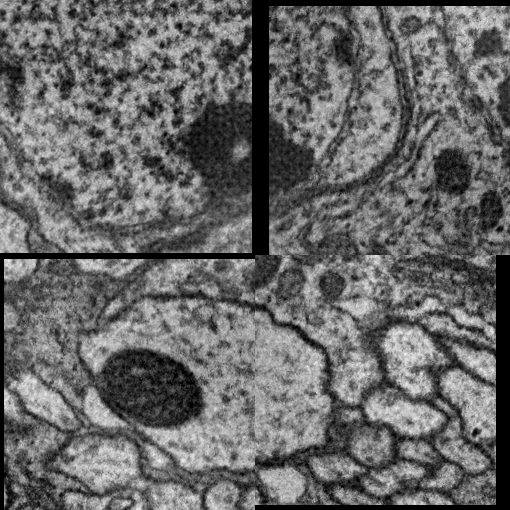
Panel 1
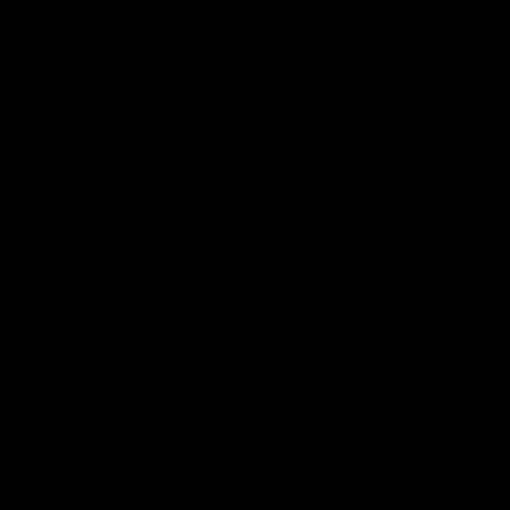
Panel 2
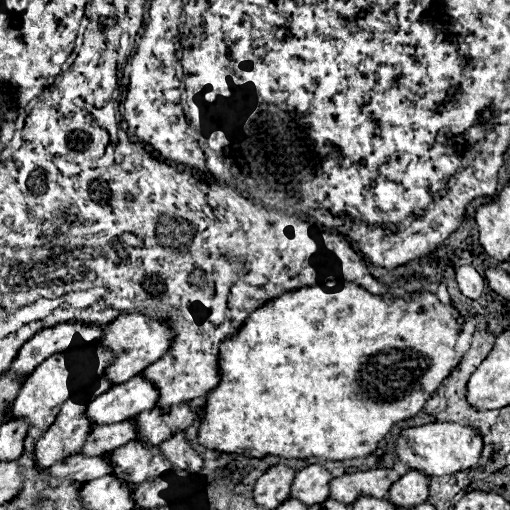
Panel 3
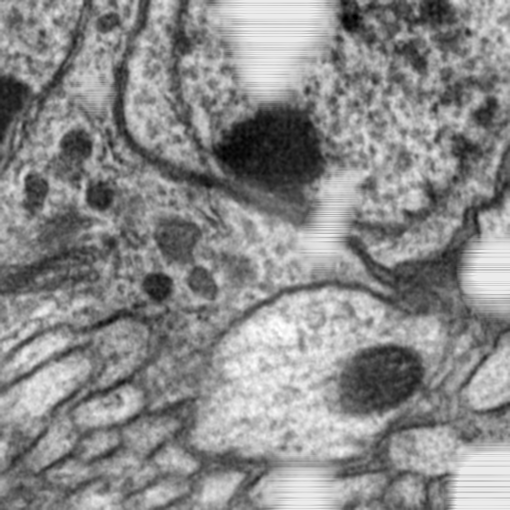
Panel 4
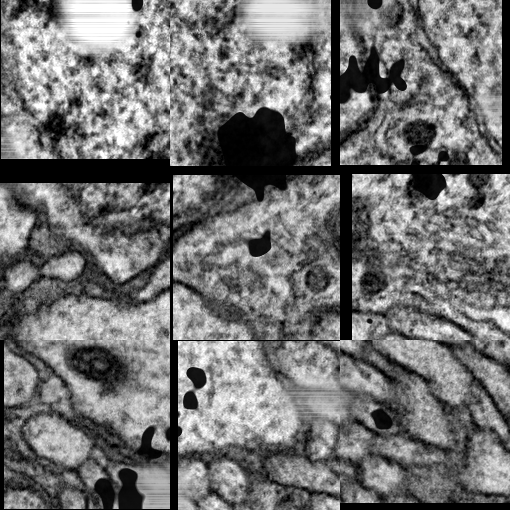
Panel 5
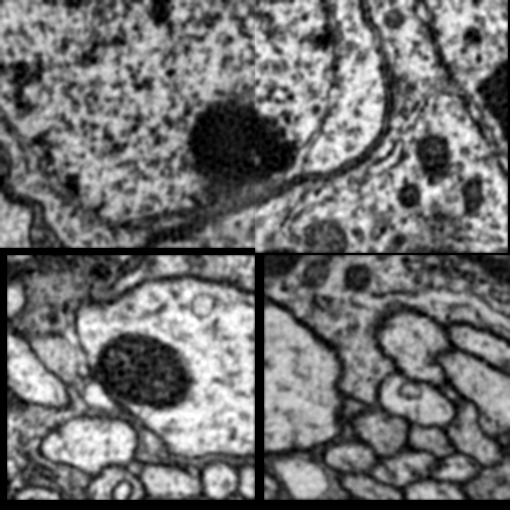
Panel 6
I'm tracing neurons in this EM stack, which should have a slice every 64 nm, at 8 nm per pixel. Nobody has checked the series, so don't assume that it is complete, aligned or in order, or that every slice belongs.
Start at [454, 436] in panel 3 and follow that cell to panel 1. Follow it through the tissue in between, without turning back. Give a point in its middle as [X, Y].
[102, 462]

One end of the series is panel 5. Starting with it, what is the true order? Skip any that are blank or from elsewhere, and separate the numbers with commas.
5, 3, 4, 6, 1

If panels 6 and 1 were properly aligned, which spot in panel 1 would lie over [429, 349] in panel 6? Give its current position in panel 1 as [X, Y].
[406, 354]

